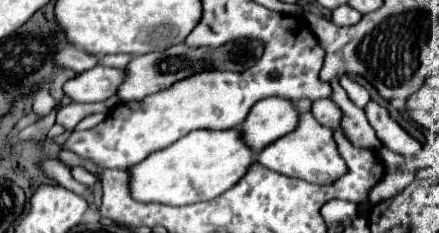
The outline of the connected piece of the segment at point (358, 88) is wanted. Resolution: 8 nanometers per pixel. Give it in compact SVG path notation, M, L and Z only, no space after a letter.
M342 77L340 85L342 85L342 89L348 93L350 101L352 101L356 107L364 109L364 107L368 105L368 101L370 101L370 95L368 95L368 91L366 91L362 85L354 83L350 77Z

